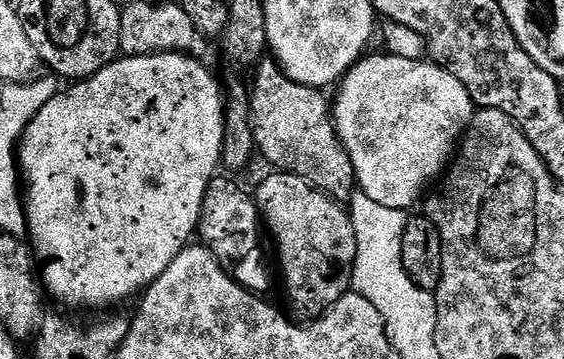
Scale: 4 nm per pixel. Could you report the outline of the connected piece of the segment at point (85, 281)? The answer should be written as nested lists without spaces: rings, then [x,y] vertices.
[[[157,54],[147,56],[133,56],[116,58],[115,62],[110,63],[108,67],[102,67],[96,75],[91,75],[88,79],[80,79],[72,82],[68,91],[60,90],[45,106],[40,109],[40,112],[33,117],[33,121],[25,129],[22,139],[18,142],[17,148],[17,163],[21,168],[21,183],[25,188],[25,212],[27,221],[27,235],[30,242],[33,244],[34,254],[37,256],[38,262],[41,264],[41,283],[45,288],[46,294],[51,295],[59,303],[64,303],[67,307],[103,307],[99,309],[111,309],[114,303],[123,303],[126,299],[131,299],[135,294],[146,292],[147,288],[152,283],[157,281],[157,277],[161,277],[161,273],[165,273],[165,269],[169,269],[169,265],[182,252],[184,247],[192,242],[193,236],[196,234],[199,225],[199,214],[203,208],[205,201],[205,193],[213,186],[211,179],[215,175],[215,170],[220,170],[221,160],[223,157],[223,120],[225,118],[225,95],[219,91],[219,83],[198,63],[195,59],[190,59],[190,54]]]

